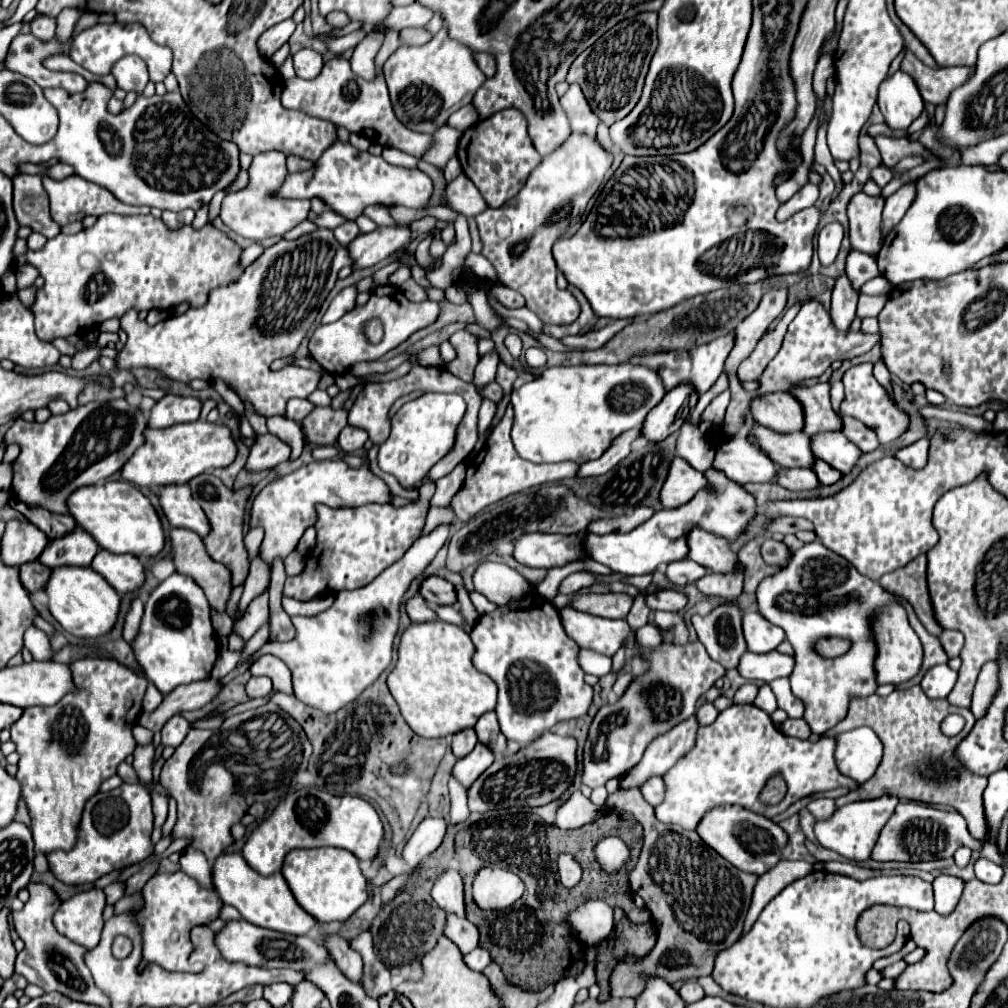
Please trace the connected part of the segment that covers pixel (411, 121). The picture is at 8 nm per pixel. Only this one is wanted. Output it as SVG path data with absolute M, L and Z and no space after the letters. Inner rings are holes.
M442 27L426 45L398 47L384 63L384 79L390 91L396 117L412 131L434 133L446 123L450 113L468 105L486 81L486 75L476 67L474 53L448 37L448 29Z

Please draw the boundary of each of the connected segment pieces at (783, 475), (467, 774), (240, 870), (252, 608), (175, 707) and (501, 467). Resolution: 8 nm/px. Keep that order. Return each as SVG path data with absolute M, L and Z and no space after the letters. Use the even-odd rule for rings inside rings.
M782 469L776 483L792 491L810 491L820 487L816 473L812 469Z
M478 743L472 753L468 753L462 759L458 759L458 763L454 765L452 775L468 791L468 787L472 787L472 783L492 765L492 761L494 761L494 753L486 745Z
M240 853L220 855L212 867L212 877L214 877L214 887L220 899L236 907L246 921L258 927L266 927L266 929L274 929L274 931L290 933L290 935L308 935L308 931L312 931L318 925L318 921L312 919L312 915L306 913L300 907L300 903L294 899L282 873L262 877L248 867L248 863L242 859Z
M268 589L250 601L246 615L242 617L242 621L236 623L234 629L244 637L244 641L248 641L266 623L268 623Z
M208 677L204 681L196 681L196 683L188 683L188 685L180 685L176 687L172 693L168 693L164 697L164 701L160 703L160 707L154 713L142 713L138 717L138 725L160 733L162 725L176 713L180 711L194 711L200 709L204 705L208 705L220 691L224 689L220 679Z
M508 405L506 411L504 411L504 417L494 427L494 431L492 431L490 439L486 441L486 445L482 447L482 451L468 463L464 485L460 487L460 491L450 501L450 507L454 509L454 513L456 513L456 517L460 521L472 519L484 507L488 507L488 505L492 505L492 503L496 503L496 501L512 495L512 493L520 493L524 489L530 489L530 487L536 487L536 485L544 485L544 483L560 483L560 481L576 475L578 465L574 465L572 461L536 465L536 463L530 463L530 461L522 459L516 453L516 449L512 447L512 439L510 439L512 423L514 423L512 405Z

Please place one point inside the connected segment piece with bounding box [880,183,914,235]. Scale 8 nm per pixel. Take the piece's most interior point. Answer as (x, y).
(896, 205)

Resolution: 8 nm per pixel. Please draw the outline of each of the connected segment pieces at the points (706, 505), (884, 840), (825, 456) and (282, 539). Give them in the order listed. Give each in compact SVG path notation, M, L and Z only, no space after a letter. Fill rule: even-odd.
M710 467L708 471L704 471L704 477L708 485L702 487L694 495L694 499L676 509L656 511L648 521L644 521L630 533L588 533L586 551L590 559L624 575L648 575L658 565L668 565L672 561L688 557L688 541L684 537L688 535L688 531L692 531L692 527L700 527L708 533L728 539L730 543L736 543L736 539L740 539L740 535L744 535L744 531L748 529L748 523L752 523L752 519L756 517L756 499L744 489L744 485L732 483L732 479L728 479L722 471L712 471Z
M898 803L894 815L884 825L880 839L872 851L876 861L934 861L948 859L958 847L970 847L972 851L982 851L978 839L972 839L966 827L966 819L958 811L942 811L924 803Z
M822 433L812 437L812 451L818 459L830 463L834 469L848 473L864 455L844 433Z
M314 461L300 467L294 473L282 475L268 483L252 501L250 507L250 527L264 529L264 541L260 547L260 559L272 569L274 559L286 559L298 545L302 533L316 523L316 503L326 503L330 507L358 507L366 503L388 503L390 489L376 477L368 467L352 469L344 461Z

